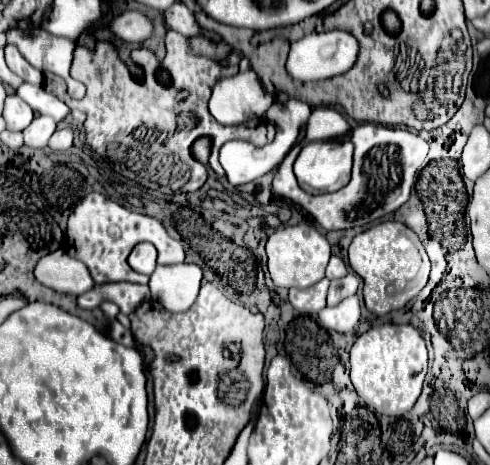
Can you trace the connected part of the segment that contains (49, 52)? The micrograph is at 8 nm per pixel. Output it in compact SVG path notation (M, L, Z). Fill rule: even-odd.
M9 29L5 35L7 43L15 45L35 69L69 77L75 41L49 35L49 31L45 29Z

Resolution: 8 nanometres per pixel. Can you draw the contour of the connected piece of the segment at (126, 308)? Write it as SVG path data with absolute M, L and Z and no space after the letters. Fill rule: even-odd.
M103 283L83 293L77 303L81 309L97 309L105 301L113 301L119 305L121 313L129 315L133 313L149 295L147 285L135 285L135 283Z

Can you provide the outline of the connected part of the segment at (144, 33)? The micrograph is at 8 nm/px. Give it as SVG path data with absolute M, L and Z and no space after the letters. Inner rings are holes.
M125 11L111 23L111 31L127 43L143 43L153 35L153 23L141 11Z

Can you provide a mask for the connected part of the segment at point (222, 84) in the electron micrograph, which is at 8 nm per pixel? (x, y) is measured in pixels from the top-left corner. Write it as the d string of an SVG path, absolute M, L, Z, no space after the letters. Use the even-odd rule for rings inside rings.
M249 69L245 73L237 73L235 77L221 79L215 85L211 101L209 101L209 111L223 125L237 125L237 123L243 123L247 119L261 117L267 111L267 107L271 105L271 101L273 101L273 97L265 95L265 89L263 89L257 73Z

